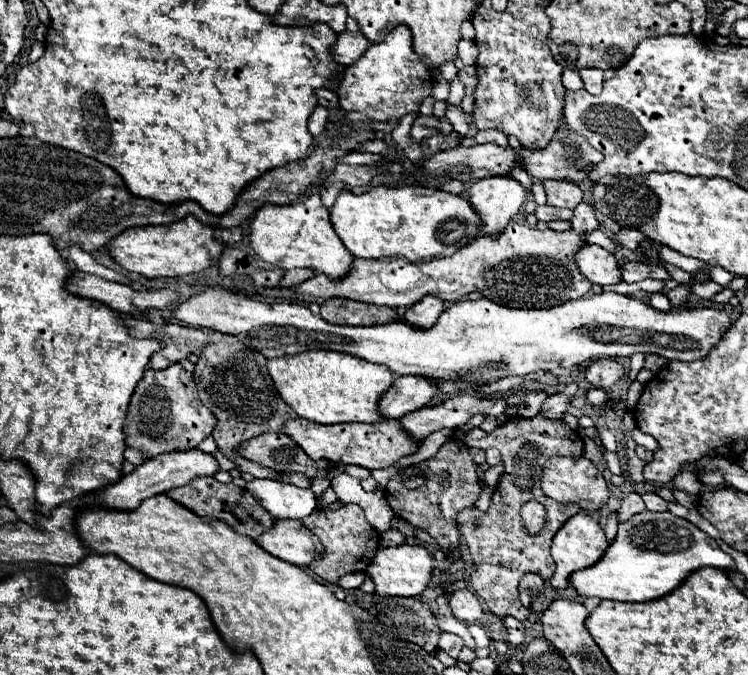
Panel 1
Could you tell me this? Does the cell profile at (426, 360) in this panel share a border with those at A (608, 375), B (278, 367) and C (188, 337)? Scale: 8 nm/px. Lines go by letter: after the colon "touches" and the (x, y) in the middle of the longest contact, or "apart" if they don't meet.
A: touches (603, 357)
B: touches (338, 351)
C: touches (188, 324)

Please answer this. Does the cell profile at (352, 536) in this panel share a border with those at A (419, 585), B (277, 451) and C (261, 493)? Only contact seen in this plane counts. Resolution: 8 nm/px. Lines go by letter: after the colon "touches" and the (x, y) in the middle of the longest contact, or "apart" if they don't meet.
A: touches (371, 559)
B: apart
C: touches (310, 514)

